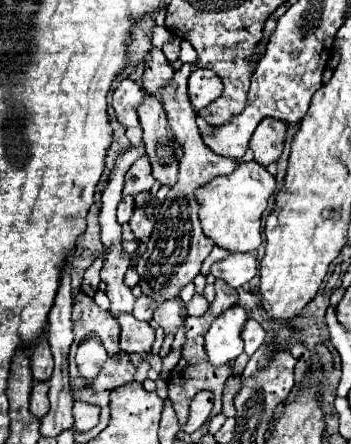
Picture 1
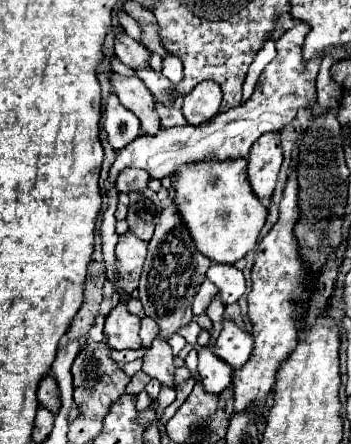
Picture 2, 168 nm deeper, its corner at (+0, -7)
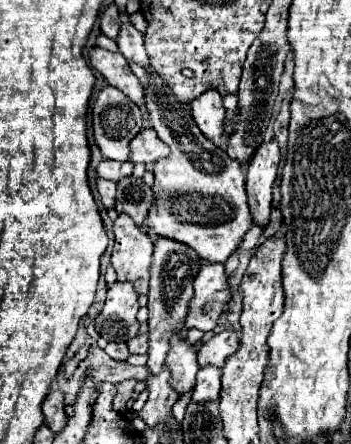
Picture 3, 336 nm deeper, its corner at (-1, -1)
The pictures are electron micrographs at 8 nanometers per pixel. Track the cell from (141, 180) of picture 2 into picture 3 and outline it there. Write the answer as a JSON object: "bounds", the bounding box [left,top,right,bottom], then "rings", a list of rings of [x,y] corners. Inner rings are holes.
{"bounds":[98,159,134,181],"rings":[[[104,159],[100,165],[98,165],[98,177],[102,179],[110,179],[110,181],[120,181],[122,177],[128,177],[132,175],[132,169],[134,169],[134,163],[126,161],[126,163],[120,163],[120,161],[110,161],[110,159]]]}

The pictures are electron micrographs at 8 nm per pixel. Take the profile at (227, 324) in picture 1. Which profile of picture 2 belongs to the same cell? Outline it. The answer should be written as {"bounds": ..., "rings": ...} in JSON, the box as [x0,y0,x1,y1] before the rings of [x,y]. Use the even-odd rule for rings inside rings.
{"bounds":[199,345,235,393],"rings":[[[213,345],[199,349],[199,375],[205,391],[221,393],[231,383],[233,371],[235,367],[229,367],[229,363],[221,361],[221,357],[215,355]]]}

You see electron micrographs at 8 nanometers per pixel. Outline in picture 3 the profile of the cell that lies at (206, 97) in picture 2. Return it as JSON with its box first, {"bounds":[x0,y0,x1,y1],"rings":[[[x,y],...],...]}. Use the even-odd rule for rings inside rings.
{"bounds":[192,89,226,147],"rings":[[[208,89],[198,99],[192,101],[192,115],[200,131],[210,141],[214,141],[214,145],[220,147],[222,137],[224,137],[224,119],[226,119],[222,95],[216,89]]]}

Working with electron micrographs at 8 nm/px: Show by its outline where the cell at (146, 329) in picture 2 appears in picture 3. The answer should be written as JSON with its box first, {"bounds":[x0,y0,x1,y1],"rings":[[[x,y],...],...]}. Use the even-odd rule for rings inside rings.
{"bounds":[128,323,148,353],"rings":[[[148,323],[140,325],[140,335],[128,341],[130,353],[146,353],[148,349]]]}

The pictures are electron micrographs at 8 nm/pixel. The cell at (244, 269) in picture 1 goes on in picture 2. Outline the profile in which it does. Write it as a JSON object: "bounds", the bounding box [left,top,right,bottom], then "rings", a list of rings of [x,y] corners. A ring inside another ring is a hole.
{"bounds":[207,263,245,305],"rings":[[[213,263],[207,271],[207,279],[215,283],[221,293],[223,305],[235,303],[245,293],[245,275],[235,265],[219,265]]]}

